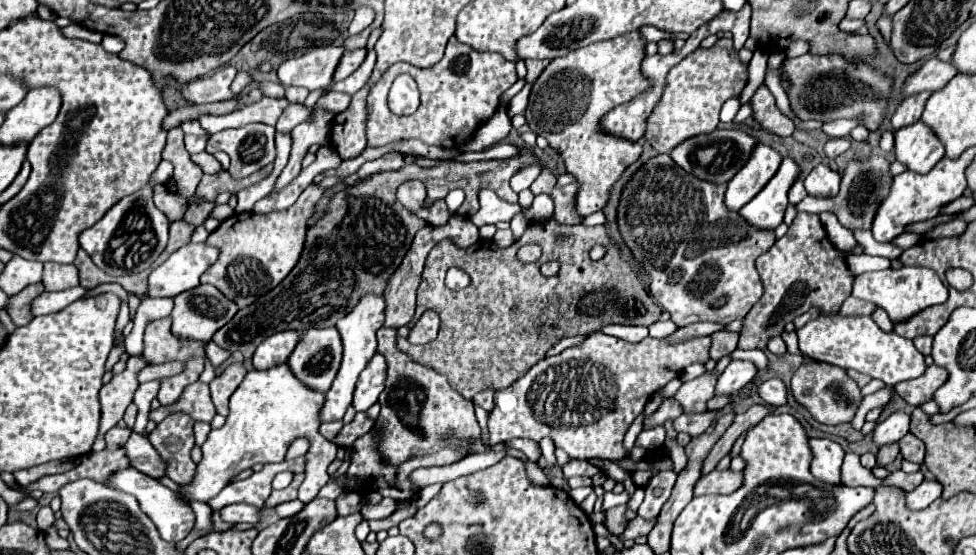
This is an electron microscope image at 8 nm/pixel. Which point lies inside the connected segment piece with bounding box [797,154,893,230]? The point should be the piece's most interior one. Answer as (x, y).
(865, 183)

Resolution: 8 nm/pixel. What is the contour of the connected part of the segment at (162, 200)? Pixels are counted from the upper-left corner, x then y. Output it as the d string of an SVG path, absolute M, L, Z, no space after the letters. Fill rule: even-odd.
M157 184L155 186L155 206L169 218L169 222L175 222L183 218L187 200L177 194L169 194L161 184Z

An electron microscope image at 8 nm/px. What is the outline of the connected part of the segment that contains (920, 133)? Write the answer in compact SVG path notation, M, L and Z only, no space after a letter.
M919 120L895 132L895 156L909 170L925 174L945 156L945 148L935 132Z

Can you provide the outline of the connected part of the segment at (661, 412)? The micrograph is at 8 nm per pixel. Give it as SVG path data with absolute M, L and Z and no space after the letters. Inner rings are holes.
M665 400L665 402L661 404L661 408L659 408L651 418L647 418L645 428L659 426L659 424L663 424L667 418L677 418L677 416L681 416L681 414L683 414L683 408L681 408L681 404L679 404L677 400Z

